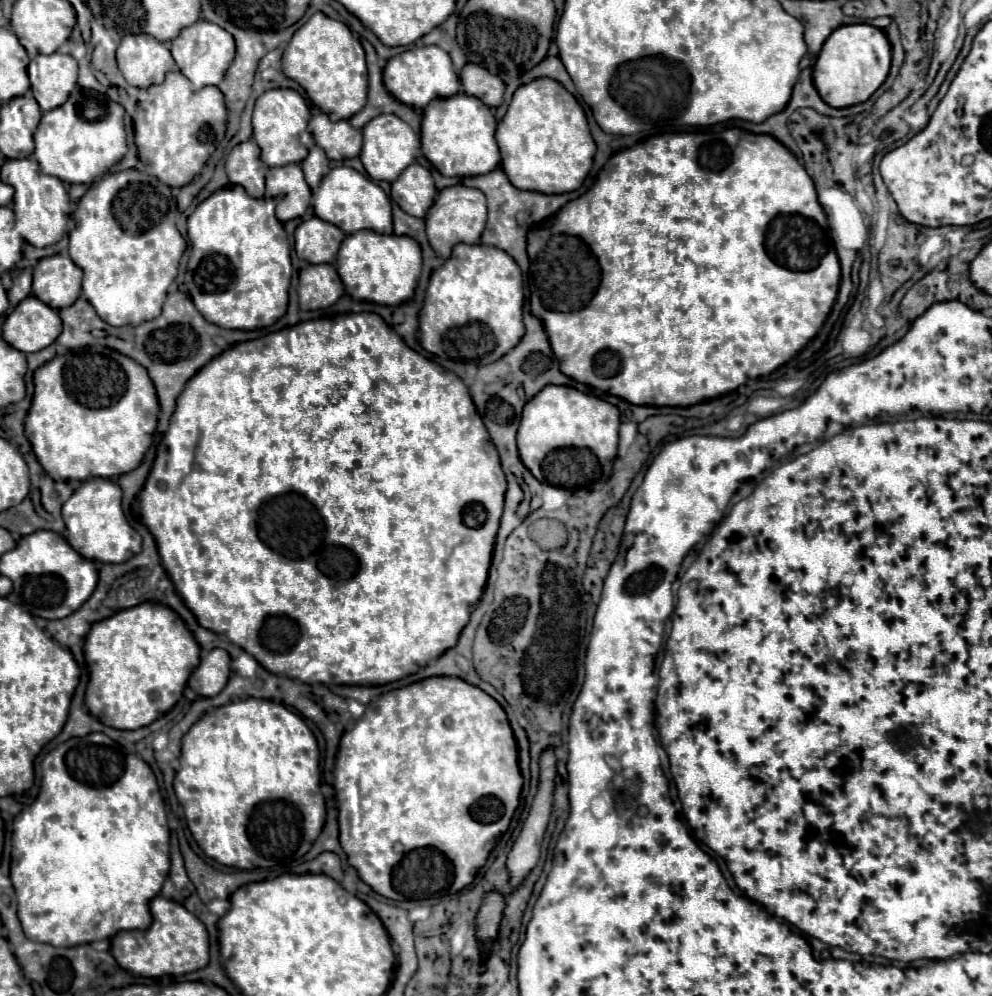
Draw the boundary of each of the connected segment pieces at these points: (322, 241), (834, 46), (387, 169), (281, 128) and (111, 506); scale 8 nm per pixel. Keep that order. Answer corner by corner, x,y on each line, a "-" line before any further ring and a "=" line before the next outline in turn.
313,216
295,230
295,252
309,264
333,264
343,238
337,226
=
869,24
837,28
823,44
813,66
813,82
821,98
833,108
865,102
887,78
891,68
891,44
883,29
=
381,114
363,128
363,150
359,158
373,180
393,182
409,164
413,164
419,146
419,136
411,130
409,124
405,124
401,118
393,114
=
275,88
267,90
263,96
257,98
255,110
252,114
253,140
261,148
261,160
265,160
267,166
285,166
285,164
297,164
301,162
309,148
313,146
311,136
307,134
311,112
307,102
301,94
289,88
=
107,478
85,480
63,504
64,538
89,560
103,564
121,564
141,552
141,534
129,524
121,506
121,488

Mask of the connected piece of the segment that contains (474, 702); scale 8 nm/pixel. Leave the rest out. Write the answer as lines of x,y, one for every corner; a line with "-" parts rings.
433,676
421,682
415,682
405,688
391,690
367,706
363,718
359,718
351,730
347,730
339,744
339,754
335,762
334,783
332,787
323,788
325,798
333,798
339,809
339,842
349,858
349,864
357,870
359,878
369,884
375,892
391,900
427,900
453,896
473,882
477,870
485,864
489,852
493,850
497,838
509,828
515,808
519,806
519,794
523,786
523,778
517,764
517,744
513,738
513,730
509,726
507,714
501,704
485,694
481,688
467,684
461,678
451,676

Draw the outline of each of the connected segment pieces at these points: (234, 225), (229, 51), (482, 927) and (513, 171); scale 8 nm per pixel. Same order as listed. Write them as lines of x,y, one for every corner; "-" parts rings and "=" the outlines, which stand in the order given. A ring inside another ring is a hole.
229,186
207,200
203,200
189,216
187,236
193,244
189,270
193,272
193,286
189,288
197,310
221,328
229,330
257,330
275,324
287,312
289,284
291,284
291,256
284,225
275,217
276,203
269,198
251,198
245,188
=
197,20
195,24
183,28
181,34
171,42
171,54
181,74
185,74
191,80
195,90
201,90
205,86
217,86
223,80
229,64
233,62
235,44
233,44
233,36
221,26
207,20
=
489,894
477,916
477,938
481,942
491,942
497,938
501,914
505,908
505,900
499,894
=
537,78
517,88
509,110
497,128
497,144
503,156
501,168
507,174
509,182
519,190
531,190
541,194
565,194
577,190
589,174
595,156
595,142
591,138
581,104
571,92
567,92
557,80
551,78

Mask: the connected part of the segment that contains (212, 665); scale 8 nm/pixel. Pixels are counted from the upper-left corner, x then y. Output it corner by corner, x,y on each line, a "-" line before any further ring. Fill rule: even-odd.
215,648
207,652
199,664
199,668
191,674
189,686
199,694
199,696
217,696
231,674
229,668
229,654
227,650

